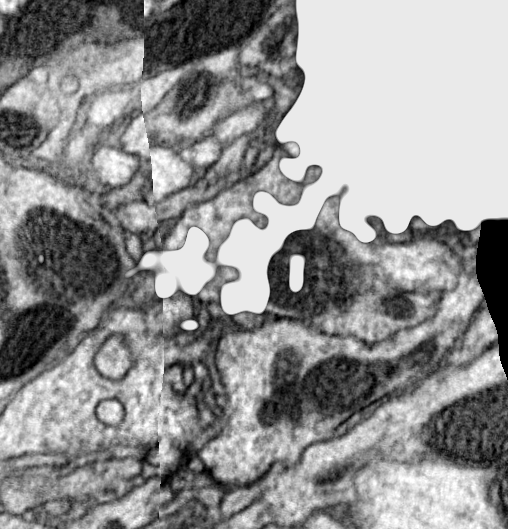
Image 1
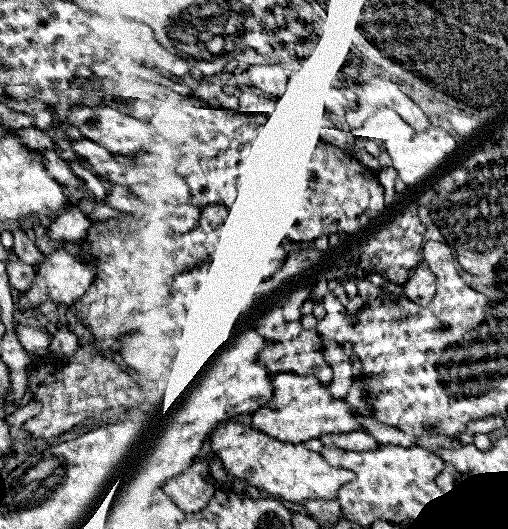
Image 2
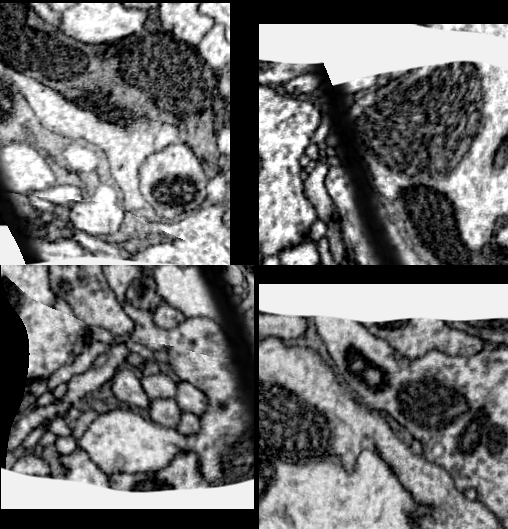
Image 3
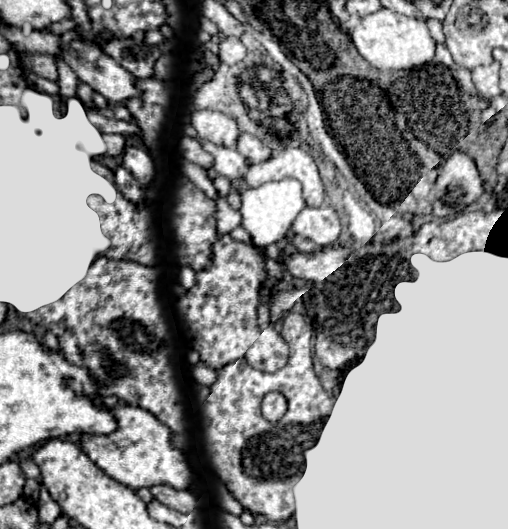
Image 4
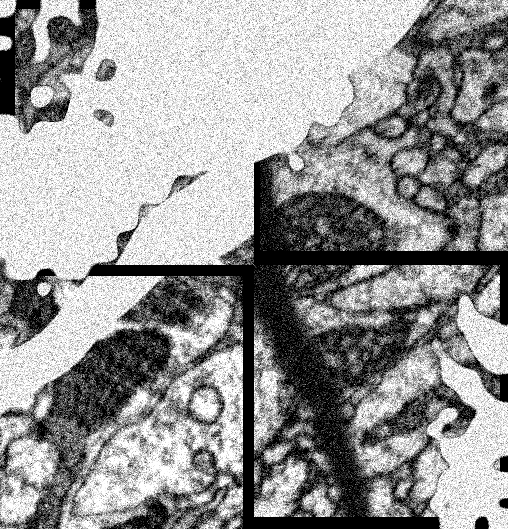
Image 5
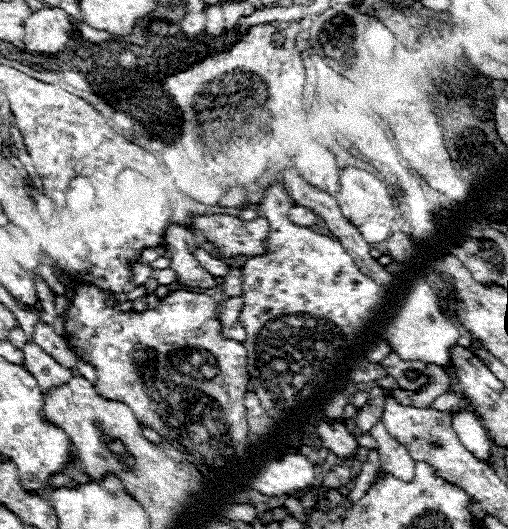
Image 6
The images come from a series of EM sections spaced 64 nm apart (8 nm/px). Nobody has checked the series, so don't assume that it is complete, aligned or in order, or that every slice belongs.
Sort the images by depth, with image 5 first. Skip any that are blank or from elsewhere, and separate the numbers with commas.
5, 6, 1, 3, 4, 2

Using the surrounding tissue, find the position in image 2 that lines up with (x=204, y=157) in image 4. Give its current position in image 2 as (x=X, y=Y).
(x=265, y=102)

